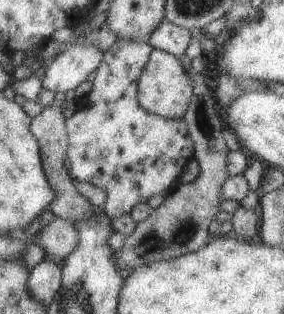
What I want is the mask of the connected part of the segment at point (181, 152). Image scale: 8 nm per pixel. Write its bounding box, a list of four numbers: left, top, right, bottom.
[66,38,195,219]

